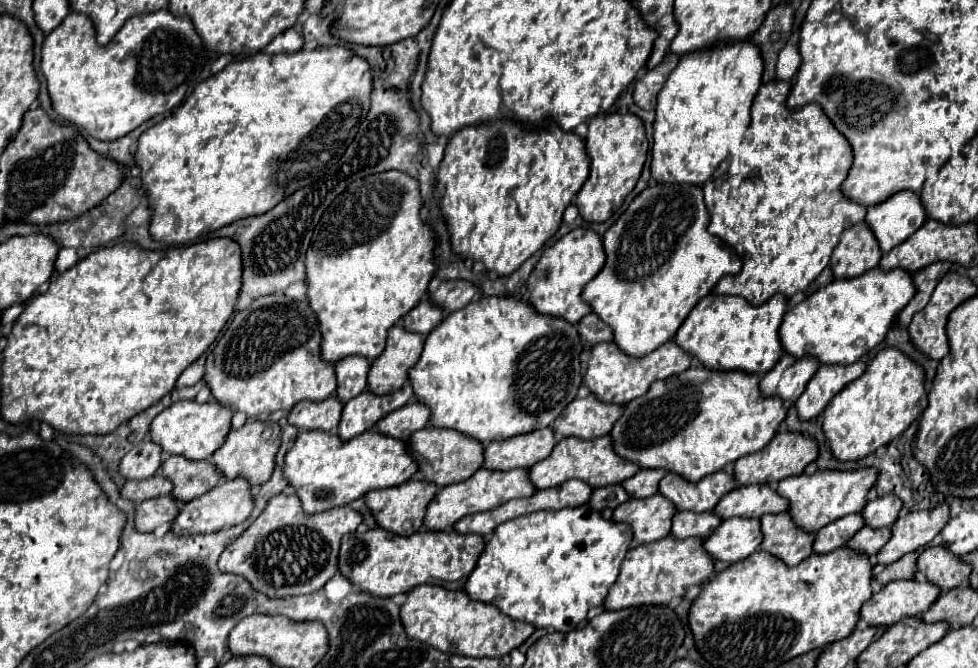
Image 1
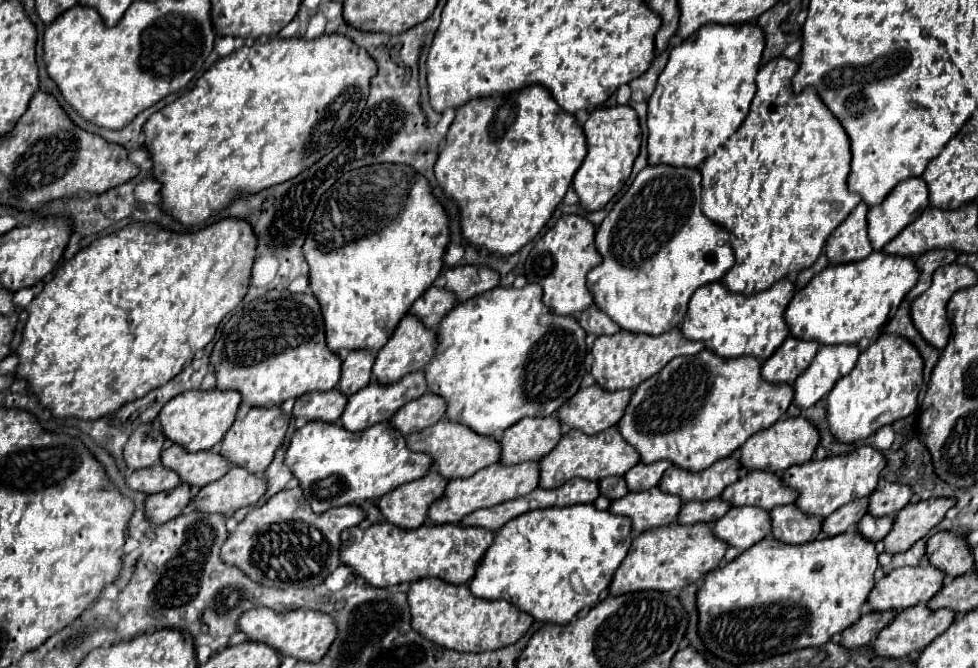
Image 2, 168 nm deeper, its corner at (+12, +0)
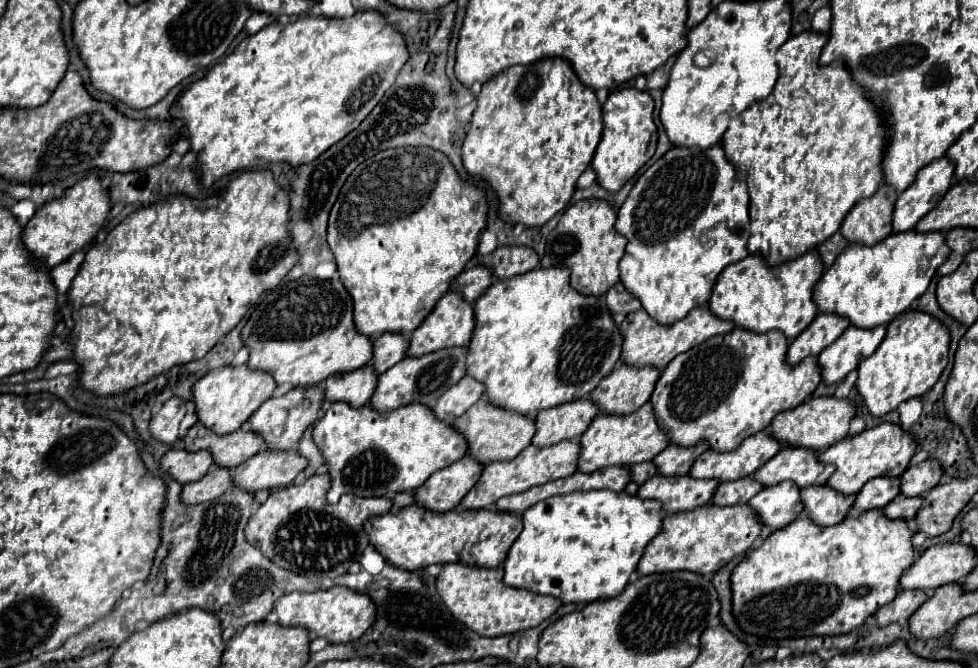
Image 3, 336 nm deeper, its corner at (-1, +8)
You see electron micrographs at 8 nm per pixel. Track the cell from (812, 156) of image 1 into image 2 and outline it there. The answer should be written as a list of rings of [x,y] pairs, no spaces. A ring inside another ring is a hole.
[[[776,57],[774,61],[766,63],[758,75],[756,75],[756,95],[752,99],[752,105],[750,105],[750,113],[748,117],[744,119],[744,123],[738,127],[738,131],[724,143],[718,147],[718,151],[708,157],[702,167],[700,167],[700,173],[702,173],[702,213],[714,221],[716,225],[724,227],[728,233],[730,233],[730,245],[732,245],[732,251],[734,251],[734,259],[736,259],[736,265],[732,271],[728,271],[728,275],[724,279],[720,279],[722,285],[726,285],[728,291],[732,293],[740,293],[740,295],[754,295],[754,293],[760,293],[764,289],[770,289],[774,283],[782,281],[782,279],[792,279],[794,275],[798,275],[800,271],[808,269],[822,253],[824,245],[826,245],[826,239],[828,235],[852,213],[852,209],[860,203],[860,197],[856,193],[850,193],[848,187],[846,187],[846,177],[850,173],[850,143],[848,143],[848,135],[846,131],[842,129],[842,125],[838,123],[838,119],[826,109],[826,105],[816,97],[816,91],[814,89],[804,89],[800,95],[794,95],[792,93],[792,75],[796,73],[796,61],[790,61],[790,59],[784,59],[784,57]]]

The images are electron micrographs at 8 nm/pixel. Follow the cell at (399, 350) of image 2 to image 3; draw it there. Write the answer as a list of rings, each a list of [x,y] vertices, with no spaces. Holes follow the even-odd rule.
[[[449,291],[433,309],[433,313],[411,333],[411,345],[407,355],[409,357],[421,357],[445,347],[455,347],[455,345],[469,345],[471,333],[475,329],[475,313],[473,313],[473,303],[467,303],[461,293]]]

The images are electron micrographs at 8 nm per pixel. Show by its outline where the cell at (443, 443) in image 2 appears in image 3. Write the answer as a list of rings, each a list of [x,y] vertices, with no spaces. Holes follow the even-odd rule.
[[[487,399],[477,401],[473,407],[469,407],[469,411],[463,417],[457,417],[453,421],[453,425],[467,437],[469,441],[469,453],[479,461],[479,463],[493,463],[493,461],[507,461],[517,457],[525,447],[531,445],[531,439],[535,435],[535,419],[521,415],[521,413],[511,413],[507,409],[495,407],[493,403],[489,403]]]

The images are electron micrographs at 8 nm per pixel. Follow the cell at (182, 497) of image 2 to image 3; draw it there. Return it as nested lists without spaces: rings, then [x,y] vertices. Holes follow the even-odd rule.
[[[215,465],[203,479],[183,485],[181,497],[183,497],[185,503],[193,503],[195,505],[195,503],[211,501],[211,499],[223,495],[229,489],[233,489],[233,485],[231,485],[231,471]]]

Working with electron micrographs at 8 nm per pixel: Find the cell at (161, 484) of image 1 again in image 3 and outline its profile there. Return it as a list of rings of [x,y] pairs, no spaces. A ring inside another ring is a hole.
[[[171,449],[161,459],[161,467],[183,485],[191,483],[191,481],[199,481],[213,465],[215,465],[215,461],[213,461],[211,453],[207,453],[207,451],[187,453],[185,449]]]

